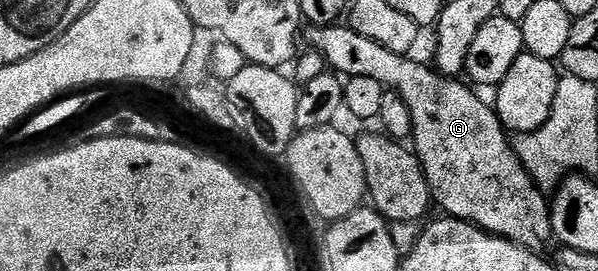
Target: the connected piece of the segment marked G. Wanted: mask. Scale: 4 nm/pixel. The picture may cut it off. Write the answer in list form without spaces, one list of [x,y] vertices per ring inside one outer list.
[[[336,23],[334,25],[317,25],[308,28],[305,37],[309,42],[310,48],[316,49],[325,60],[328,66],[336,74],[342,75],[344,78],[348,77],[364,77],[365,79],[377,79],[377,83],[381,83],[384,89],[401,95],[401,99],[405,99],[405,105],[409,107],[409,115],[413,115],[413,127],[411,128],[410,140],[415,141],[413,144],[413,152],[418,157],[421,167],[425,171],[425,179],[429,183],[429,191],[431,192],[432,202],[436,206],[440,205],[443,208],[442,212],[448,217],[455,217],[458,221],[468,221],[471,225],[476,225],[479,229],[484,229],[487,233],[491,233],[494,237],[504,237],[513,243],[517,243],[521,247],[525,247],[534,253],[543,253],[546,250],[547,244],[552,244],[553,234],[551,231],[551,207],[549,204],[549,197],[544,190],[536,185],[535,180],[529,175],[529,171],[521,163],[521,159],[515,153],[515,146],[512,138],[509,136],[503,124],[499,121],[498,115],[495,114],[494,108],[490,104],[487,105],[478,97],[476,90],[470,84],[464,83],[462,85],[459,79],[452,79],[450,76],[440,73],[437,69],[433,68],[430,64],[422,65],[419,61],[414,61],[414,56],[404,55],[402,53],[394,53],[388,51],[387,48],[381,47],[381,43],[373,43],[373,39],[365,39],[365,35],[357,35],[357,31],[353,31],[346,24]]]

